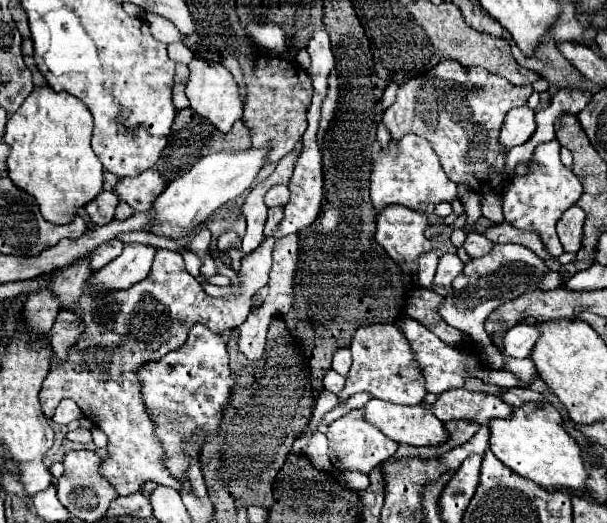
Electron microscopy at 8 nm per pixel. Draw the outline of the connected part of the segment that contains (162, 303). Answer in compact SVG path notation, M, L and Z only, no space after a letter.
M315 31L311 41L309 41L309 47L307 47L309 55L311 55L311 69L309 69L309 75L313 79L313 101L311 101L311 107L309 107L309 113L307 113L307 121L309 121L309 127L303 135L303 151L301 151L301 157L297 159L297 165L295 165L295 173L293 173L293 179L289 183L289 191L291 191L291 199L289 203L285 205L285 213L283 213L283 219L281 223L277 225L277 229L273 231L273 235L269 235L253 253L245 255L241 259L241 289L233 295L227 295L227 297L221 297L221 299L215 299L215 297L209 297L201 285L197 283L195 277L191 277L185 269L185 263L183 263L183 257L181 253L175 253L175 251L169 251L169 249L159 249L157 255L155 255L155 261L153 261L153 267L151 267L151 273L147 275L147 279L143 279L141 283L133 285L131 289L125 289L125 291L113 291L113 293L107 293L107 295L87 295L85 293L85 287L87 287L87 279L93 275L93 271L89 269L89 257L81 259L79 263L71 265L71 267L63 267L63 269L57 269L51 273L51 281L45 285L49 289L53 289L59 297L61 297L61 305L63 307L73 307L77 309L79 317L85 321L85 333L81 335L81 341L69 351L69 357L65 361L65 365L57 365L55 363L55 357L53 357L53 363L51 363L51 371L49 375L45 377L43 381L43 387L41 387L41 393L39 393L39 399L41 399L41 407L43 407L43 413L45 417L53 417L53 411L57 407L57 403L61 399L73 399L83 415L95 423L101 431L105 431L107 439L109 439L109 453L111 457L107 457L101 465L101 473L111 481L111 485L115 485L117 493L119 495L131 495L135 491L141 491L143 483L147 481L155 481L159 485L167 485L167 487L173 487L177 491L183 489L183 483L177 481L165 467L165 449L161 445L161 441L157 439L155 435L155 423L151 421L151 415L143 403L143 397L141 397L141 379L137 377L137 371L147 363L147 361L153 361L153 359L161 359L163 355L179 349L183 345L183 341L187 341L187 335L189 335L189 329L195 325L195 323L201 323L205 327L209 327L213 333L225 333L229 329L235 329L237 325L241 325L249 311L251 311L251 297L255 291L259 291L261 287L267 285L269 281L269 269L271 269L271 251L273 251L273 243L285 235L291 235L291 233L299 233L303 227L311 225L319 211L321 211L321 199L323 199L323 171L321 171L321 151L315 143L315 135L317 135L317 127L319 127L319 113L321 113L321 103L325 99L325 93L327 93L327 77L329 77L329 71L333 69L335 61L333 61L333 51L331 51L331 45L329 45L329 35L325 31Z

